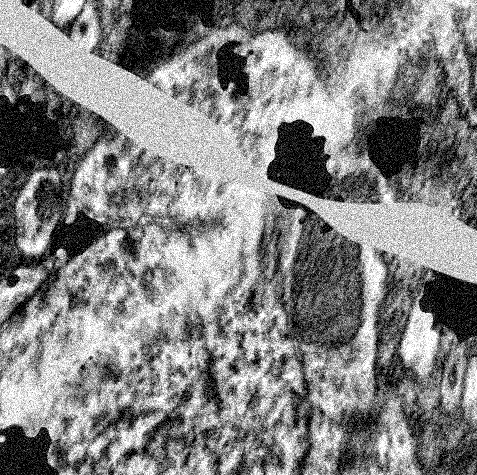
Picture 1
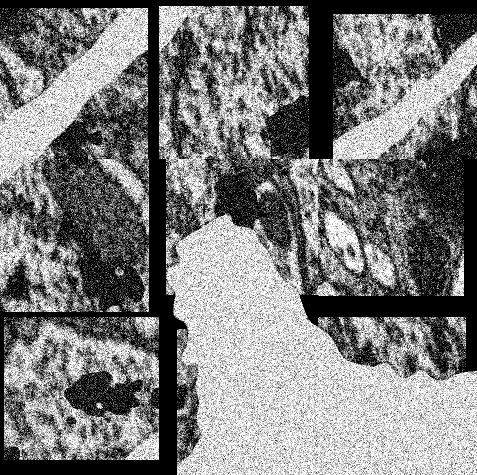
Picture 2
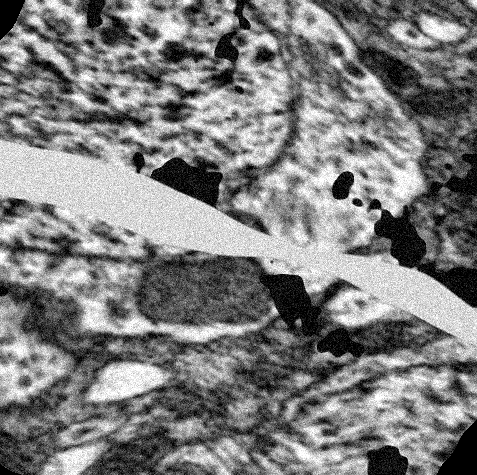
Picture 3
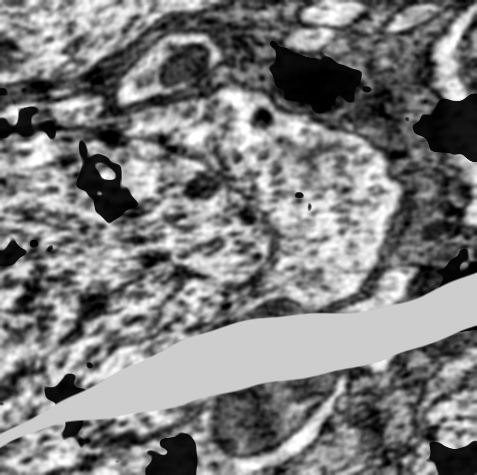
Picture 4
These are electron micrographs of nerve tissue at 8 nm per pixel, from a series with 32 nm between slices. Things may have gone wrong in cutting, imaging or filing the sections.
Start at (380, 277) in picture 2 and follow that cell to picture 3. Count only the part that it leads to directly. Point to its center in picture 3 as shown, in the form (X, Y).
(404, 33)

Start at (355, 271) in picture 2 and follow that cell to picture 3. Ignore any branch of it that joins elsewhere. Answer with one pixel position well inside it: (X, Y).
(451, 33)

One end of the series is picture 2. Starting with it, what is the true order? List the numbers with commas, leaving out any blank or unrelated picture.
2, 4, 1, 3

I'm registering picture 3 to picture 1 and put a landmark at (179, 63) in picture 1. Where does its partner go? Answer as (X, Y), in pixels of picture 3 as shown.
(381, 95)

